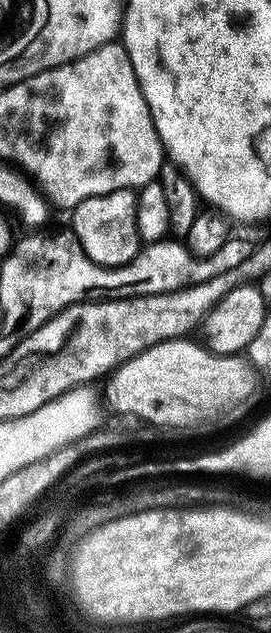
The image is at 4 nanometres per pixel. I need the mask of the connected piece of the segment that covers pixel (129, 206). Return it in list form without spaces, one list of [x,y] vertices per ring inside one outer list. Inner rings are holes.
[[[118,189],[109,195],[97,195],[77,203],[70,210],[69,228],[81,243],[83,254],[98,265],[127,265],[139,254],[141,242],[135,219],[136,194]]]

